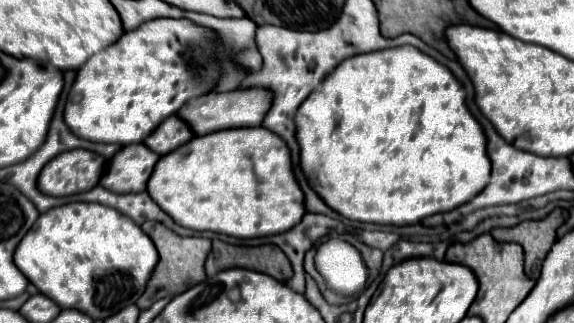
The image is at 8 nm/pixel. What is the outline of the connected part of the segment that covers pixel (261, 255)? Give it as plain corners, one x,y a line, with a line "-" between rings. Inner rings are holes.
214,241
212,251
208,255
208,277
228,267
244,267
244,269
262,271
280,283
286,283
292,277
290,261
276,245
236,247
222,241

